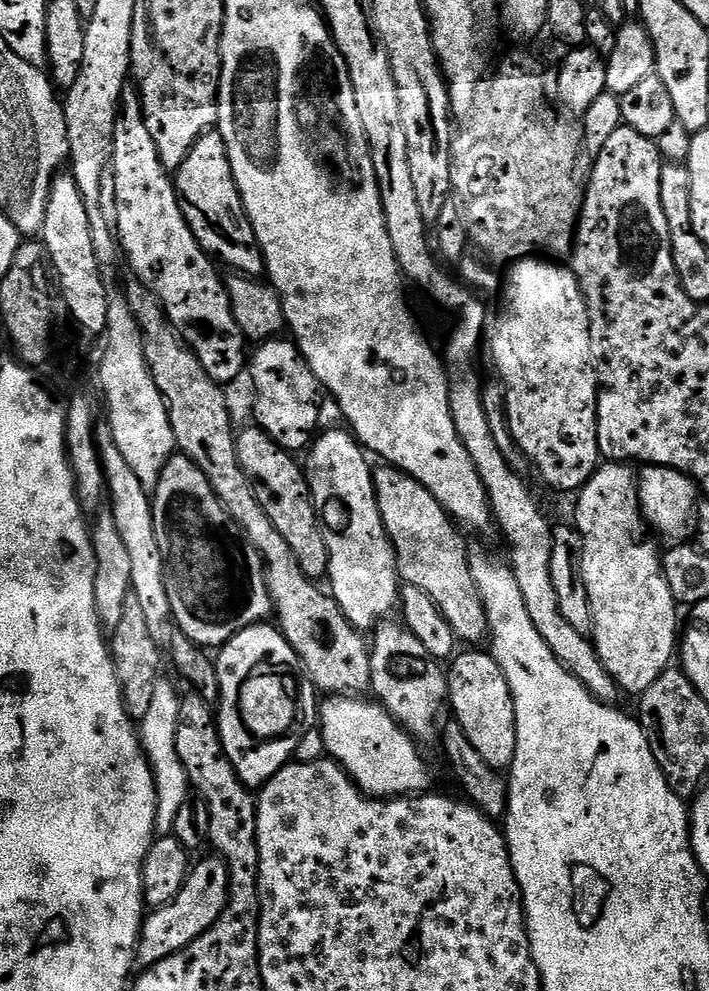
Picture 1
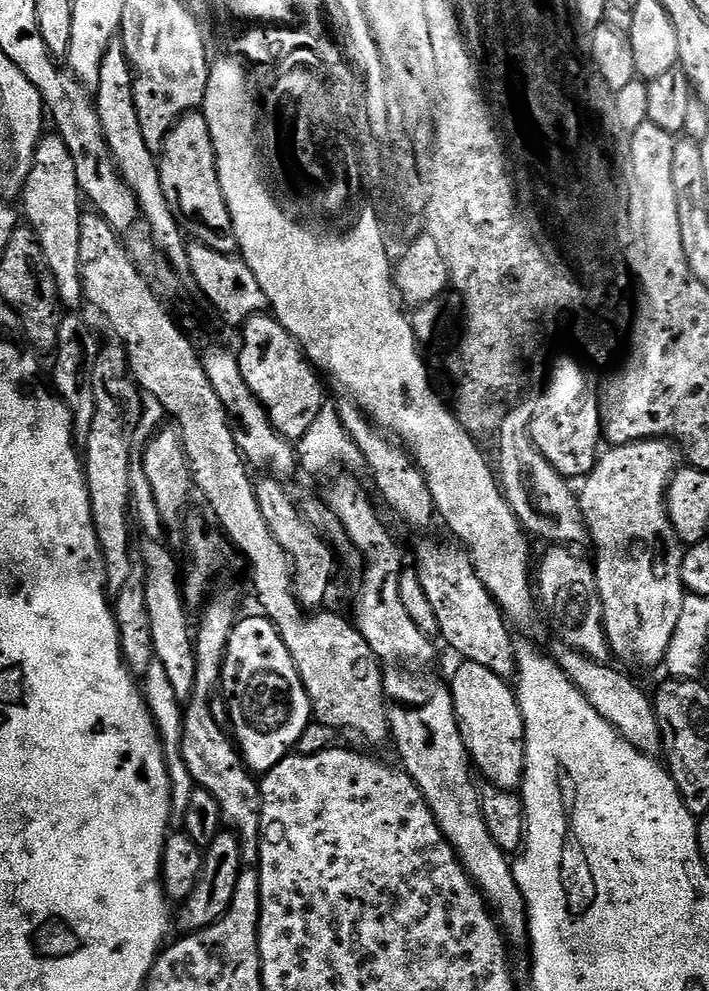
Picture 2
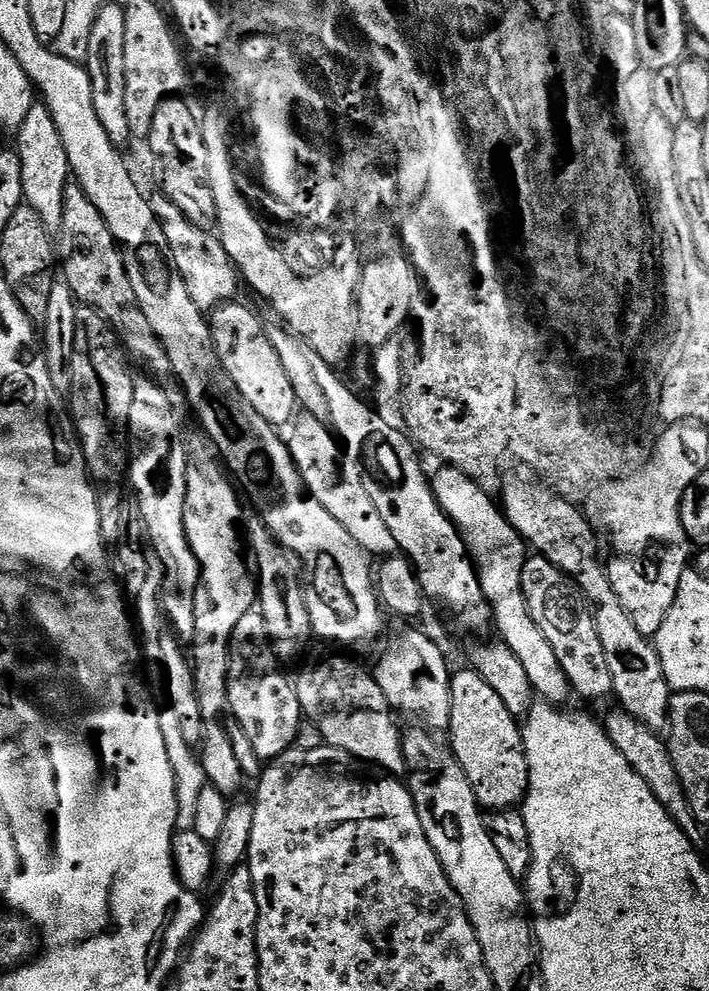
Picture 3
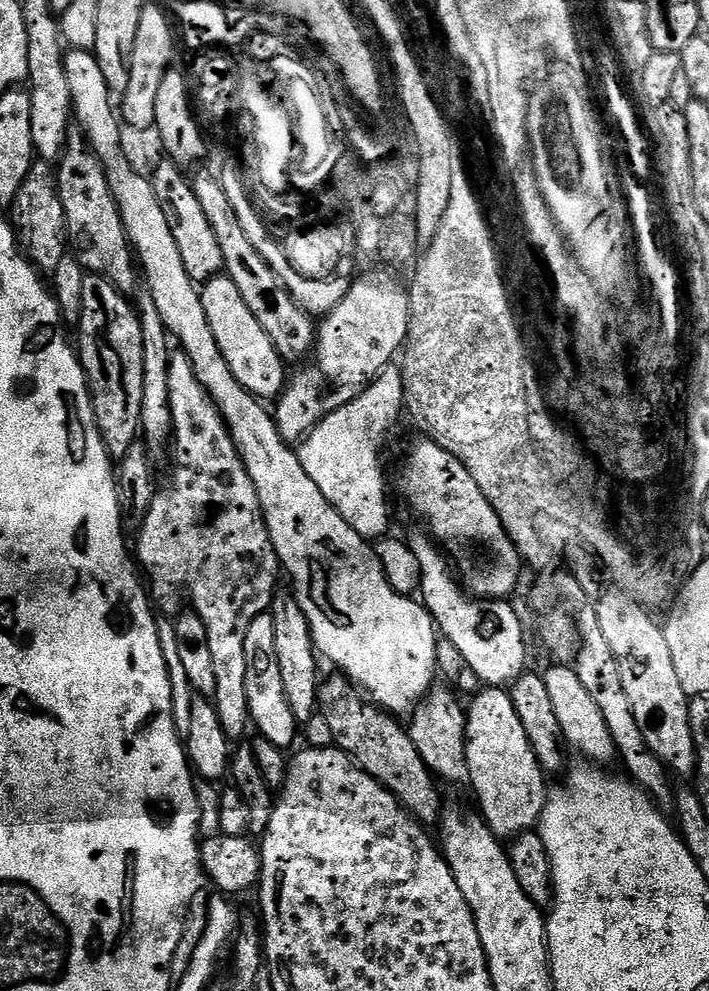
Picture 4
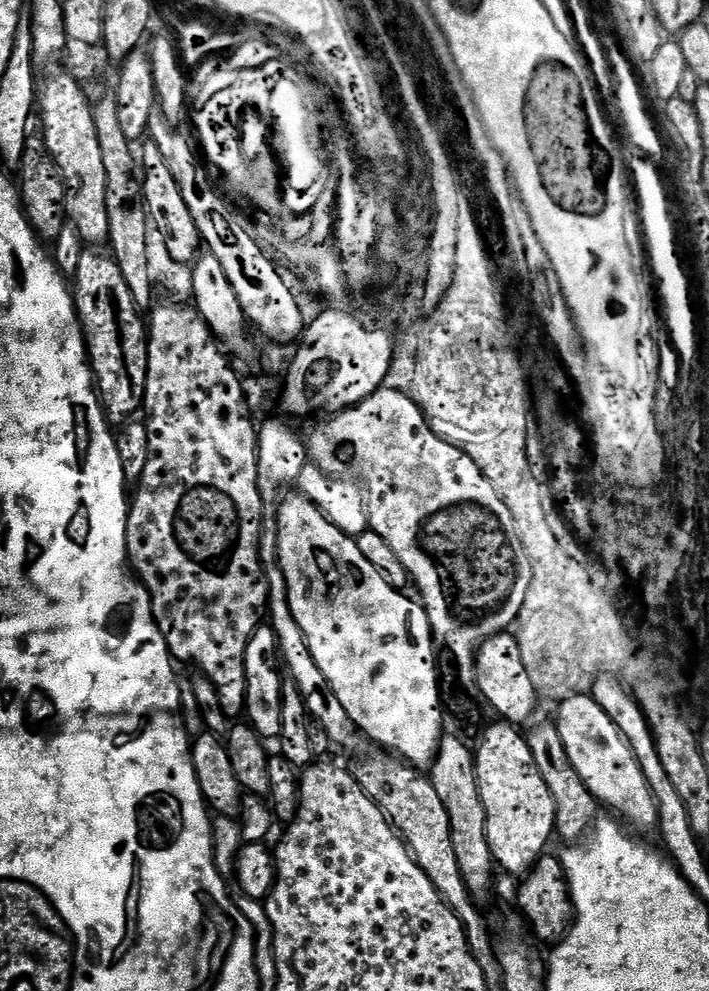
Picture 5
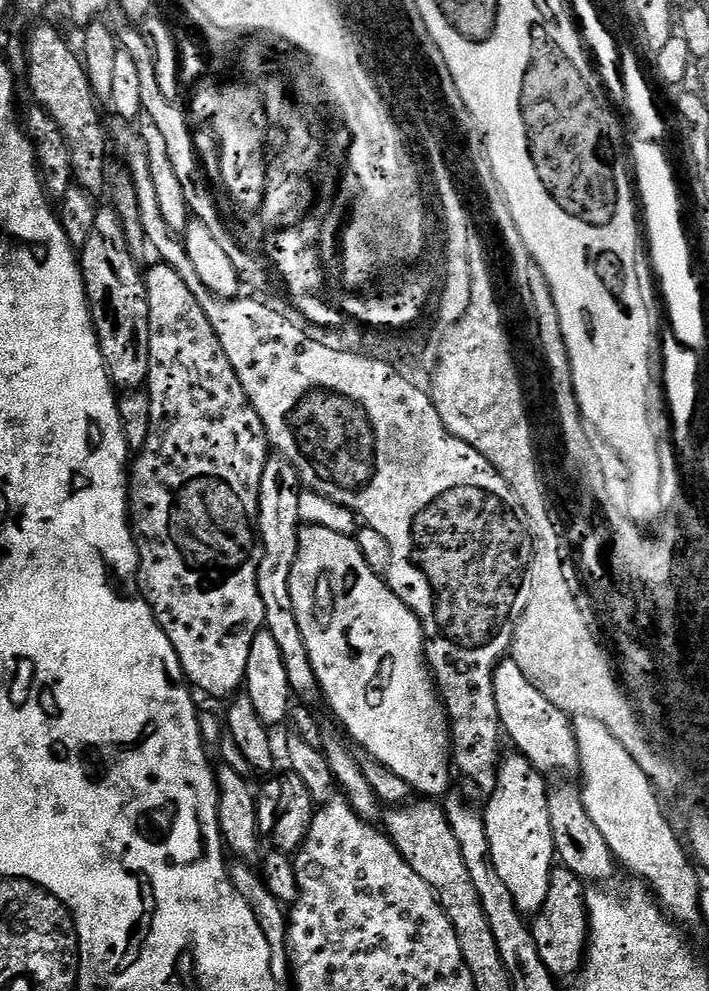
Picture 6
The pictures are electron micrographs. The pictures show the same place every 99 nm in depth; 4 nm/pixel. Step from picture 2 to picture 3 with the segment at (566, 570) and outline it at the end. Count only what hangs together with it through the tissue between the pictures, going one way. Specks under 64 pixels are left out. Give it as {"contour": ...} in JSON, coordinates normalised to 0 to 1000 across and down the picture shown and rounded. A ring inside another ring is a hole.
{"contour":[[[766,559],[746,562],[739,569],[740,597],[745,607],[764,621],[769,638],[781,652],[797,680],[811,698],[824,706],[852,706],[865,701],[869,689],[863,683],[860,662],[852,654],[843,633],[842,613],[827,601],[814,586]]]}

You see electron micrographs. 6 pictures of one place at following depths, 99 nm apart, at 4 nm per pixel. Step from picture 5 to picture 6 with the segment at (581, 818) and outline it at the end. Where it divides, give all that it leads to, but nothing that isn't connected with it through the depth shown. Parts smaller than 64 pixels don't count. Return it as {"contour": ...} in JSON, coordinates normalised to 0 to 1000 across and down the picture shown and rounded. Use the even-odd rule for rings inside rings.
{"contour":[[[790,791],[773,800],[776,813],[776,838],[781,846],[784,863],[794,875],[810,878],[810,882],[825,890],[834,888],[858,888],[872,879],[872,871],[863,863],[860,854],[855,852],[849,841],[838,834],[836,826],[822,812],[819,796],[807,791]]]}

